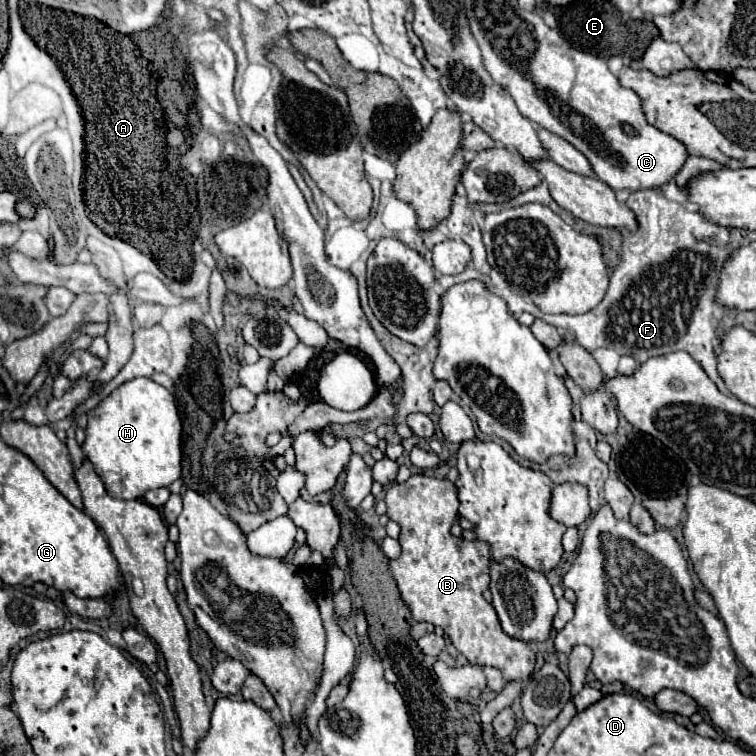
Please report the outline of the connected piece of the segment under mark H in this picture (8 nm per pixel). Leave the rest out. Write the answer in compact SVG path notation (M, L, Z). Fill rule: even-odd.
M151 378L123 382L89 412L81 448L113 498L137 500L147 490L169 486L181 478L181 420L173 394Z

